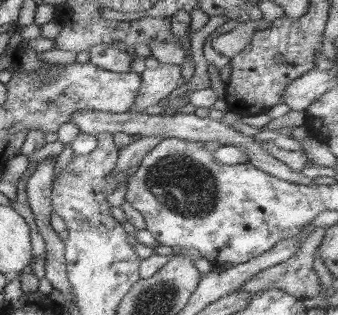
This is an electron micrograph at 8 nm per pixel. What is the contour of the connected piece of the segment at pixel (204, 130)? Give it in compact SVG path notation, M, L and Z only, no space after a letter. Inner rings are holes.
M79 108L71 114L69 122L77 124L79 132L85 132L89 136L97 136L101 132L107 132L107 134L115 134L115 132L123 132L123 134L139 134L141 138L143 136L153 136L153 134L163 134L167 138L179 138L179 140L187 140L187 142L197 142L197 144L203 144L203 142L217 142L219 146L233 146L233 148L241 148L245 154L247 154L247 164L275 176L275 178L281 178L285 182L293 182L293 184L299 184L299 186L315 186L313 178L307 178L305 174L293 174L283 162L279 162L277 158L269 156L265 150L261 150L261 142L255 142L255 138L251 136L243 136L239 134L237 130L233 130L231 126L225 126L217 120L209 120L209 118L197 118L195 114L175 114L175 116L147 116L147 114L133 114L131 110L129 112L123 112L123 114L111 114L111 112L101 112L101 110L89 110L89 108Z

